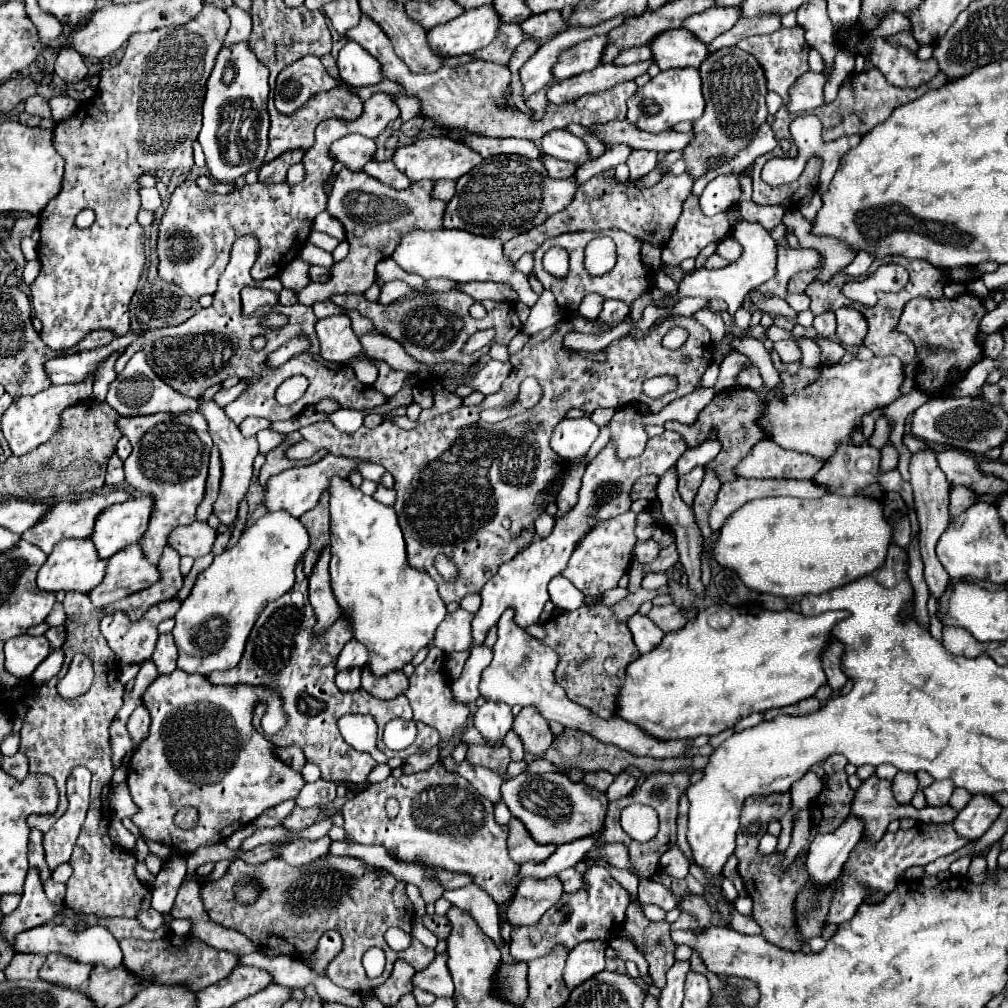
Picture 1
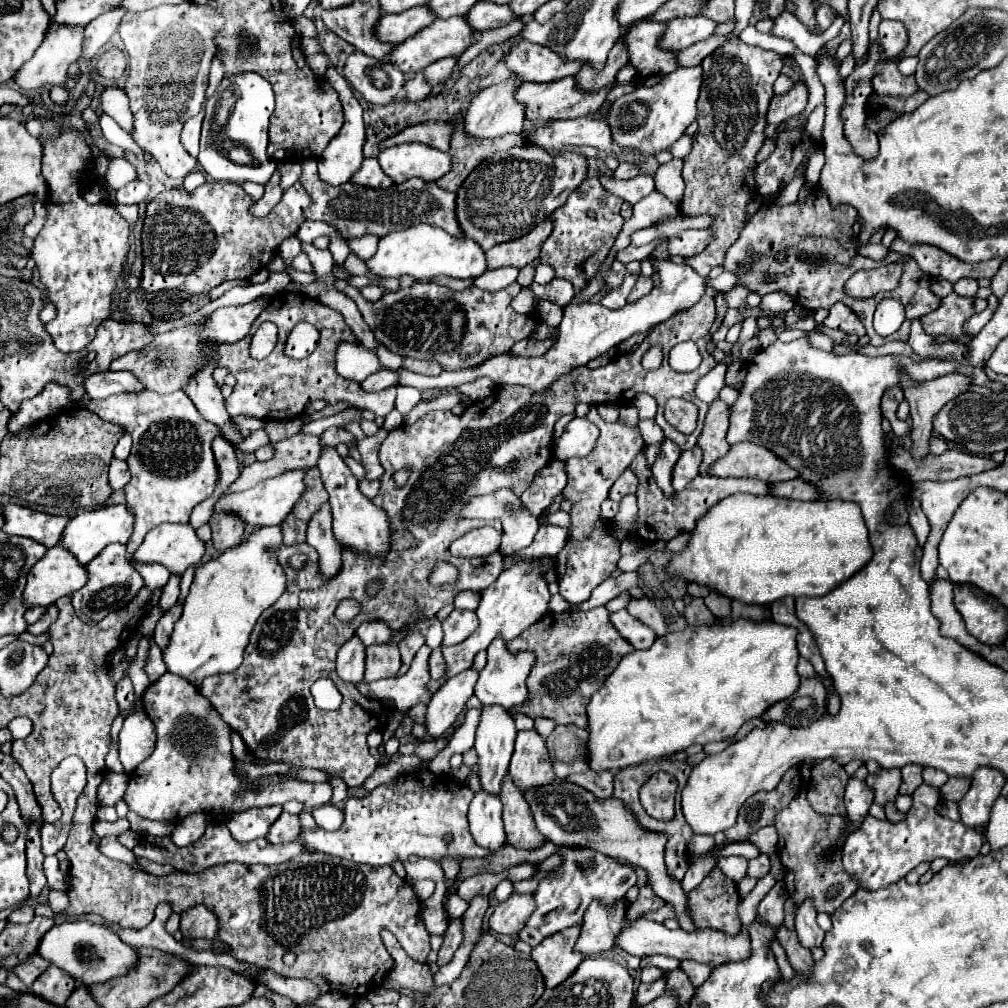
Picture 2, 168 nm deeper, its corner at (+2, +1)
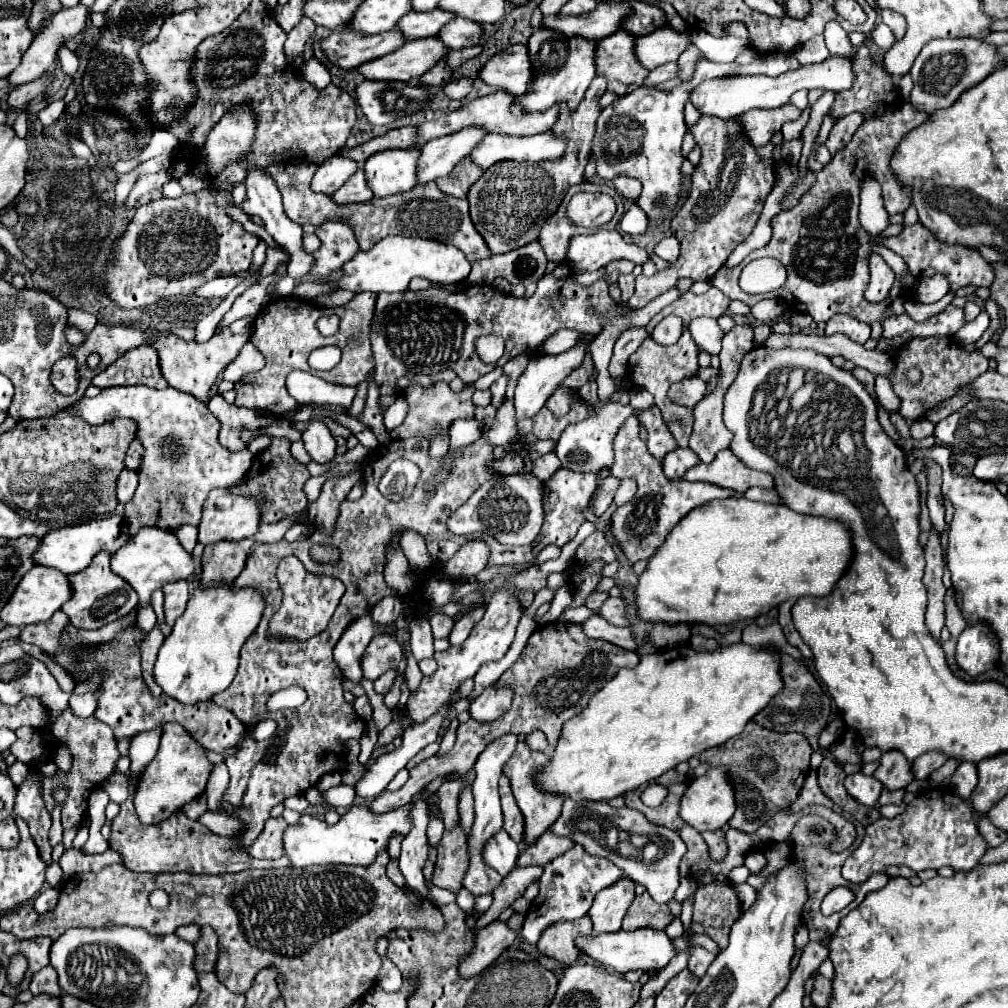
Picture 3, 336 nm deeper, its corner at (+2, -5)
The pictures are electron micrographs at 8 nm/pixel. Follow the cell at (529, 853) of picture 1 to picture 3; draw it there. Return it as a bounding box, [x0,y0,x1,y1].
[499,774,523,842]

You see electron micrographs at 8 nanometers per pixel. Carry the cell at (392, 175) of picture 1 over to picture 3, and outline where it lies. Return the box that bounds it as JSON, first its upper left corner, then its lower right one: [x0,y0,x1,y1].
[331,170,371,206]

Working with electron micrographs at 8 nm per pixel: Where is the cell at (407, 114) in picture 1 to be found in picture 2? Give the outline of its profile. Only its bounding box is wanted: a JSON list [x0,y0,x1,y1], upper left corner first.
[423,56,457,88]

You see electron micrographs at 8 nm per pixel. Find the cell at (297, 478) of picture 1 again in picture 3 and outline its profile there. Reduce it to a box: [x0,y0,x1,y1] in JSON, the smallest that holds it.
[197,490,259,546]

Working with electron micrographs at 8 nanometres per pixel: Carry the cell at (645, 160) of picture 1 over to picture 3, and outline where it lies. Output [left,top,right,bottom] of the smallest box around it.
[613,176,641,202]

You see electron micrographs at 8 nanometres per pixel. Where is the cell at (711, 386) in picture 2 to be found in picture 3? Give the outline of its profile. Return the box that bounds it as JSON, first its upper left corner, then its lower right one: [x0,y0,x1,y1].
[669,378,707,408]

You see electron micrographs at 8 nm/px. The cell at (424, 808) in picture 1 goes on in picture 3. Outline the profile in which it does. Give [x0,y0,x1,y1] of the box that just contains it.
[283,804,411,868]

